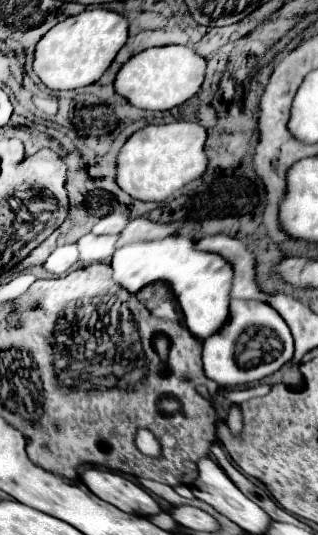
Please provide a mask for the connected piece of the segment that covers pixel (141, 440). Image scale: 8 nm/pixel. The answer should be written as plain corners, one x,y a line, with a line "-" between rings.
139,428
139,430
137,430
137,434
135,434
135,444
137,444
137,448
139,448
143,454
147,454
147,456
151,456
151,458
161,456
161,444
159,444
159,440
155,438
155,434
153,434
151,430
147,430
147,428

